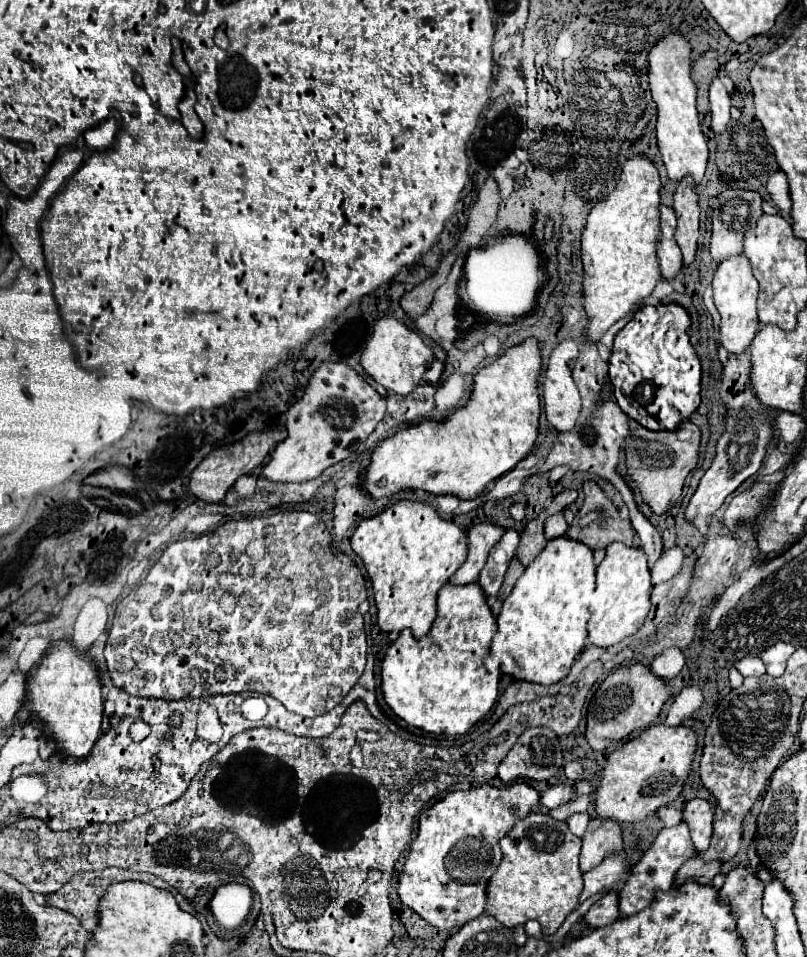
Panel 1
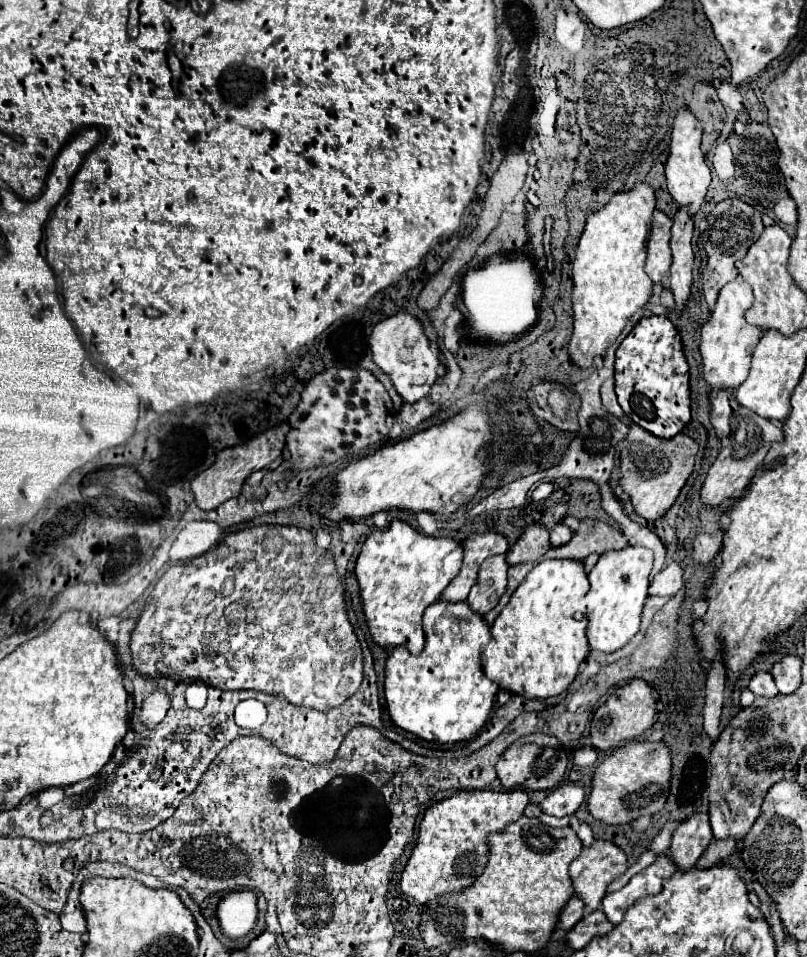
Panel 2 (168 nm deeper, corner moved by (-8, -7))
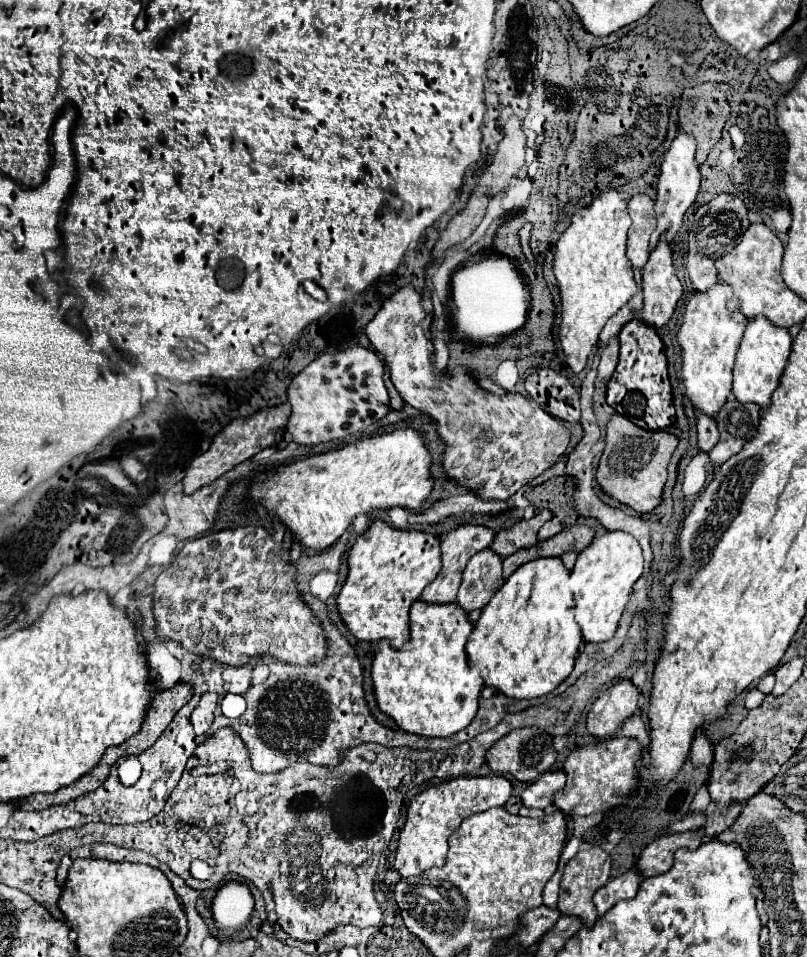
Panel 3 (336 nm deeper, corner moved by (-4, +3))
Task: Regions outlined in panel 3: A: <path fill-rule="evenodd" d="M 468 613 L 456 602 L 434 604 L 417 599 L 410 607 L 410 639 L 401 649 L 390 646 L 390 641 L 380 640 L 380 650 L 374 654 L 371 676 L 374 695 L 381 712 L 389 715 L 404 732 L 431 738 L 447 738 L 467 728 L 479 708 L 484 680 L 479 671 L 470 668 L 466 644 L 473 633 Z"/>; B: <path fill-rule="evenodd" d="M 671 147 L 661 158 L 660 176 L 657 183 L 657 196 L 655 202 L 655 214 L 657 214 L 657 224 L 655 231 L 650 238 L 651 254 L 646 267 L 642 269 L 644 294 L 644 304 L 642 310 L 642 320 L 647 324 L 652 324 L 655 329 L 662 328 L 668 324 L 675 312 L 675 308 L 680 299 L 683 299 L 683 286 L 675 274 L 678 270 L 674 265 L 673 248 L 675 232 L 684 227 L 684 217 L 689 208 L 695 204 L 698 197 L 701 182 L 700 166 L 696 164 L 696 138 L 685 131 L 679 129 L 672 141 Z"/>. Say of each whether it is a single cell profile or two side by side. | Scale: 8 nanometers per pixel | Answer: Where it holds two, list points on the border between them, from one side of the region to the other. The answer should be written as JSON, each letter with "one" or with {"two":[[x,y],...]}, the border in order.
{"A":"one","B":{"two":[[673,242],[668,240],[663,234],[651,249]]}}

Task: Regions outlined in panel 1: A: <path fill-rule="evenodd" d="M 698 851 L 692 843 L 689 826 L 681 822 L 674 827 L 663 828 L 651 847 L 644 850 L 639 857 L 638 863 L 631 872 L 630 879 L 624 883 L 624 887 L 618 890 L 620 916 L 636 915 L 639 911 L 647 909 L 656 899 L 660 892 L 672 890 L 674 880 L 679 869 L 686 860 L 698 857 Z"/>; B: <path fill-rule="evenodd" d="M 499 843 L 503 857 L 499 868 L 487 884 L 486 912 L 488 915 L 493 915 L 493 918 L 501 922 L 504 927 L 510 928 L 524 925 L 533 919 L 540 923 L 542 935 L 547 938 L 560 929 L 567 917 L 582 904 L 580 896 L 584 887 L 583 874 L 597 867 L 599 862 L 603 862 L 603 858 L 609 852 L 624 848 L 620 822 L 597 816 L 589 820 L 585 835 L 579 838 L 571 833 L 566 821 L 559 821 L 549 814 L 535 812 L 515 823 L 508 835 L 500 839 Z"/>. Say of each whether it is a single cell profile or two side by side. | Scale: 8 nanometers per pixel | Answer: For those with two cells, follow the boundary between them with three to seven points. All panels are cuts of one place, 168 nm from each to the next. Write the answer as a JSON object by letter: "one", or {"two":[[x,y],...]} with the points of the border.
{"A":"one","B":{"two":[[582,838],[578,864],[583,873]]}}

